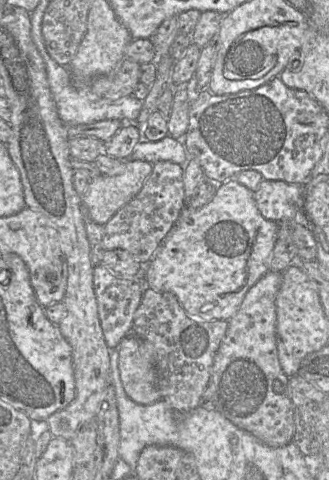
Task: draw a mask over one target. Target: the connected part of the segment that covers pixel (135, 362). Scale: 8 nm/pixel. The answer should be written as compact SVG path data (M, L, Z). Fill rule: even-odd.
M128 333L117 351L120 378L127 396L142 405L160 400L152 346L134 333Z

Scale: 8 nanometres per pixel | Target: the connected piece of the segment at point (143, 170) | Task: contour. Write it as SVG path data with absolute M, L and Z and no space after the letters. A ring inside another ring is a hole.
M124 160L125 171L117 176L100 175L89 183L82 196L92 221L105 225L114 214L142 189L153 164L141 160Z

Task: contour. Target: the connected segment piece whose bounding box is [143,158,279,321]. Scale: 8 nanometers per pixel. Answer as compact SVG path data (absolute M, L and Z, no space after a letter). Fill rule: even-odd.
M188 158L182 167L185 207L153 258L144 265L145 288L174 294L186 313L193 318L228 321L238 311L247 291L269 271L269 260L278 239L279 223L265 219L256 206L254 192L235 179L218 184L211 201L200 209L187 207L187 201L193 197L205 175L195 158Z

